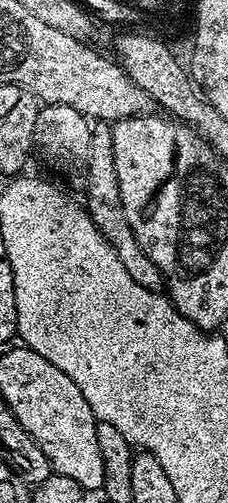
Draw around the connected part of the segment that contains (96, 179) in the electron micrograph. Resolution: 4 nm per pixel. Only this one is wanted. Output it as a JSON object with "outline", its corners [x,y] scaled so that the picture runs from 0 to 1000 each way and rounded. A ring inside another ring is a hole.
{"outline":[[[474,249],[408,250],[390,326],[373,350],[364,408],[390,419],[417,453],[474,477],[487,493],[504,493],[504,509],[522,509],[522,519],[535,521],[539,533],[557,533],[557,543],[583,551],[592,565],[645,573],[645,581],[711,583],[724,577],[724,553],[706,545],[706,535],[671,523],[654,503],[610,485],[610,477],[557,437],[557,421],[539,421],[539,390],[522,390],[522,350],[504,350],[496,260]]]}

